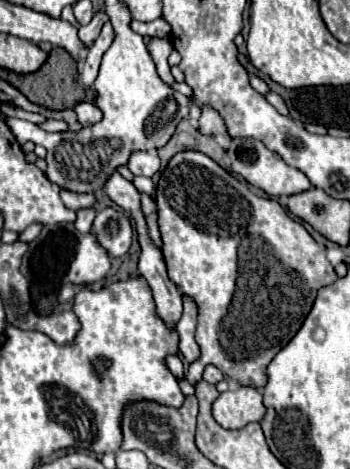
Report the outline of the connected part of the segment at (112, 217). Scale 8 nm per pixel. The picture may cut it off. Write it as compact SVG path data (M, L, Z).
M112 207L98 211L92 229L112 257L122 257L128 253L132 245L132 219L124 211L116 211Z

